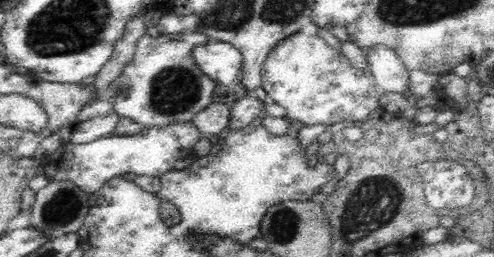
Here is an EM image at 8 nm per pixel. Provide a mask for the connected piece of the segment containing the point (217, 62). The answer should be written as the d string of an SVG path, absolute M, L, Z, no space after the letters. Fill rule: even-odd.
M211 40L194 49L194 60L217 84L236 86L242 81L244 56L234 44Z

